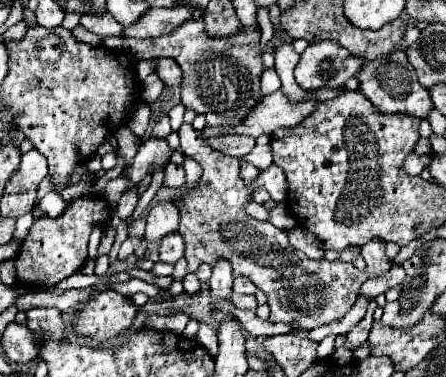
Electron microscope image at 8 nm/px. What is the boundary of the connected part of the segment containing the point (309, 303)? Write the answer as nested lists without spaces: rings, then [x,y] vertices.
[[[182,124],[182,128],[178,130],[180,136],[180,146],[182,152],[186,156],[192,156],[194,160],[200,162],[204,174],[202,174],[202,186],[196,190],[190,190],[180,208],[180,236],[184,238],[186,244],[186,262],[188,262],[188,272],[196,272],[200,264],[210,264],[214,266],[218,260],[230,260],[232,264],[232,272],[234,278],[236,276],[246,276],[250,278],[268,298],[268,306],[270,306],[270,320],[272,322],[284,322],[292,328],[304,328],[304,330],[312,330],[324,324],[330,324],[334,320],[340,320],[356,302],[360,286],[374,278],[374,276],[382,276],[382,272],[388,272],[392,262],[388,260],[386,252],[384,252],[384,242],[382,240],[370,240],[366,246],[360,248],[362,258],[366,260],[366,270],[358,270],[354,268],[352,262],[330,262],[330,260],[310,260],[306,254],[298,252],[296,248],[292,248],[288,234],[284,230],[274,228],[270,222],[260,222],[254,220],[252,216],[246,214],[246,204],[252,200],[252,192],[254,188],[264,188],[270,194],[271,199],[276,202],[285,201],[288,197],[288,184],[284,178],[282,168],[278,168],[276,164],[272,164],[268,170],[260,172],[260,176],[252,182],[244,182],[242,178],[238,178],[238,158],[226,156],[222,152],[212,150],[210,146],[206,146],[200,138],[200,132],[196,132],[190,124]]]

